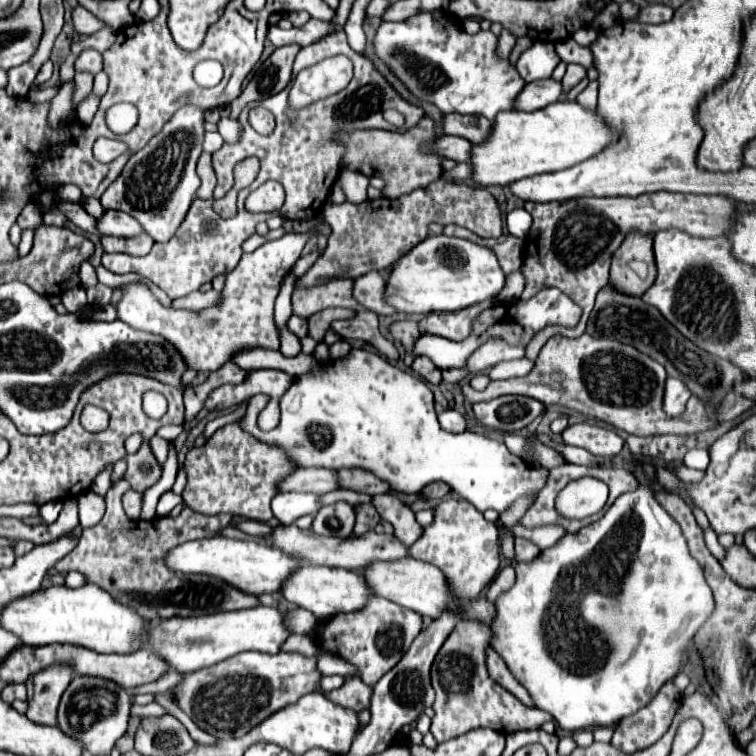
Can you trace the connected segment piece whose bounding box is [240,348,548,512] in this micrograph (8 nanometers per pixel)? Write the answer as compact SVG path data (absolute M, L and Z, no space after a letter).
M352 348L350 354L342 356L342 358L336 358L336 360L326 360L326 362L318 362L318 370L310 370L310 374L300 374L298 378L294 378L292 386L286 390L286 394L280 398L280 424L270 430L270 432L262 432L256 424L256 418L260 414L260 410L266 406L268 398L264 394L256 394L252 396L250 404L248 404L248 410L246 410L246 416L240 420L240 426L242 430L246 430L248 434L252 434L254 438L258 438L260 442L266 442L270 446L282 446L282 450L286 450L288 458L294 462L296 468L330 468L330 470L340 470L340 468L362 468L362 470L370 470L372 474L378 474L378 478L390 482L390 494L418 494L426 484L430 482L436 482L436 480L442 480L446 484L452 486L452 490L456 494L460 494L460 498L472 502L480 512L488 510L488 508L494 508L496 512L504 512L516 498L520 498L522 494L528 494L528 492L540 492L546 484L546 478L548 478L548 470L546 468L540 468L536 470L534 466L530 466L528 462L524 462L522 458L516 458L514 454L510 454L510 450L502 444L502 442L496 442L488 436L482 436L482 434L476 434L476 432L470 432L466 430L464 434L452 434L452 432L446 432L440 428L438 424L438 418L436 418L436 412L434 412L434 394L432 390L428 388L428 384L396 366L392 366L386 358L382 358L380 354L374 354L374 352L368 352L368 350L358 350L358 348Z

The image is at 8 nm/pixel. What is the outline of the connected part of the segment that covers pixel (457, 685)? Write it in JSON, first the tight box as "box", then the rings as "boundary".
{"box":[430,622,554,742],"boundary":[[[458,622],[454,626],[452,634],[442,644],[442,650],[438,652],[438,658],[434,658],[432,688],[436,692],[436,700],[434,700],[432,708],[434,708],[436,716],[432,718],[430,732],[434,734],[436,742],[446,742],[446,740],[452,740],[452,738],[456,738],[460,734],[466,734],[468,730],[484,728],[484,726],[492,728],[492,730],[498,730],[502,734],[510,734],[510,732],[518,732],[518,730],[534,730],[534,728],[540,728],[544,722],[552,722],[554,720],[554,718],[550,718],[550,714],[546,714],[542,710],[524,706],[508,690],[504,690],[502,686],[498,686],[496,682],[490,680],[490,676],[486,672],[486,662],[484,662],[486,660],[484,650],[488,648],[490,638],[492,638],[492,630],[484,622]]]}

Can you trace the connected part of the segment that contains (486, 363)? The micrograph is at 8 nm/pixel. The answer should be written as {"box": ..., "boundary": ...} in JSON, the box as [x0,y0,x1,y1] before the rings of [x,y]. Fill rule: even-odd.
{"box":[442,340,524,384],"boundary":[[[488,340],[468,358],[468,362],[462,370],[446,370],[446,372],[442,372],[442,376],[446,382],[458,384],[462,378],[466,378],[470,374],[486,372],[494,364],[498,364],[502,360],[514,360],[514,358],[524,358],[524,346],[510,346],[500,340]]]}

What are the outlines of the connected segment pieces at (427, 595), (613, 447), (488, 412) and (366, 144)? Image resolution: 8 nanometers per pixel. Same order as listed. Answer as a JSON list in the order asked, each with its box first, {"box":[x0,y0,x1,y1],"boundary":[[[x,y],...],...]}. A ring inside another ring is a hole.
[{"box":[362,556,454,618],"boundary":[[[412,556],[400,558],[398,562],[374,562],[374,566],[370,566],[370,570],[364,570],[362,576],[366,578],[366,582],[370,582],[370,586],[374,586],[374,594],[388,598],[390,602],[414,610],[422,616],[438,618],[444,608],[448,608],[454,600],[446,586],[444,574],[436,566],[416,560]]]},{"box":[562,424,624,458],"boundary":[[[590,424],[568,426],[562,432],[562,438],[564,438],[566,444],[580,446],[580,448],[588,450],[594,456],[614,458],[624,446],[624,440],[614,430],[606,430],[606,428],[590,426]]]},{"box":[472,396,544,434],"boundary":[[[500,396],[472,406],[480,424],[508,434],[526,428],[544,412],[544,408],[542,402],[528,396]]]},{"box":[340,116,442,198],"boundary":[[[424,116],[418,126],[408,132],[386,132],[386,130],[356,130],[350,134],[340,134],[340,140],[346,144],[346,154],[342,164],[350,170],[358,170],[366,176],[378,176],[386,182],[382,196],[398,198],[410,194],[420,186],[428,186],[438,180],[442,168],[440,158],[434,154],[422,154],[420,144],[434,138],[434,122]]]}]

